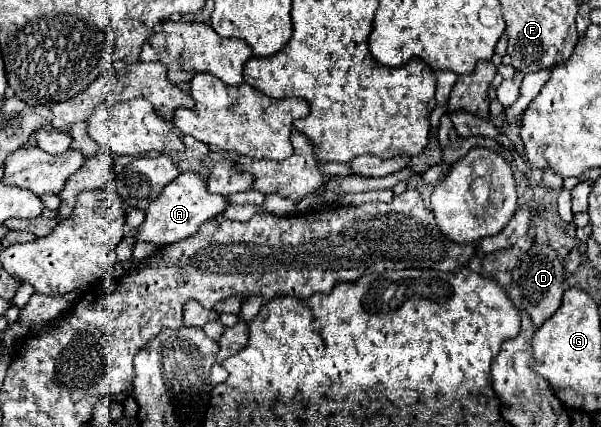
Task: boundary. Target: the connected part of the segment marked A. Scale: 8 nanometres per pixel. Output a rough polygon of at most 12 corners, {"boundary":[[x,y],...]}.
{"boundary":[[192,171],[146,209],[136,241],[170,245],[220,215],[228,199]]}

